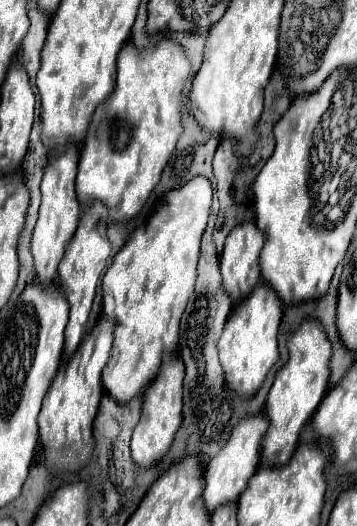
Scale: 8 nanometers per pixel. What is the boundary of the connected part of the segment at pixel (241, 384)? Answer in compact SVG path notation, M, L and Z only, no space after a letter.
M265 283L255 287L255 291L229 315L217 347L227 387L233 389L239 397L243 399L253 397L263 385L269 369L279 359L279 343L277 343L279 323L281 323L281 299Z

